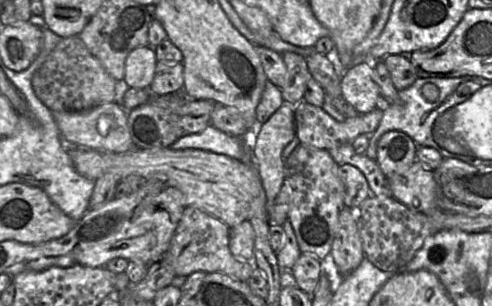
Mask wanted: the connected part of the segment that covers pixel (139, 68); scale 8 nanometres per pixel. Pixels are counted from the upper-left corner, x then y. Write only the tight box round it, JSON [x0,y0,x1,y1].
[123,47,157,89]

